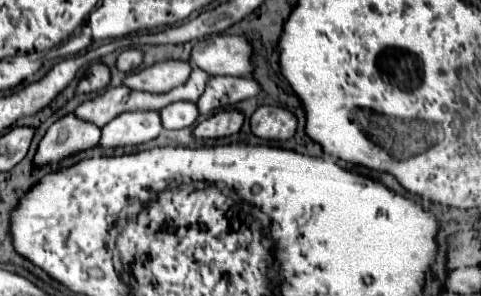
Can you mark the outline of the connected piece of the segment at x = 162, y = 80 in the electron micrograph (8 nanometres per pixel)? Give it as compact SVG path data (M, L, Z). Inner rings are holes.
M163 60L153 66L141 68L133 74L127 74L123 80L125 86L131 90L145 90L145 92L169 92L189 80L193 72L193 64L189 60Z

